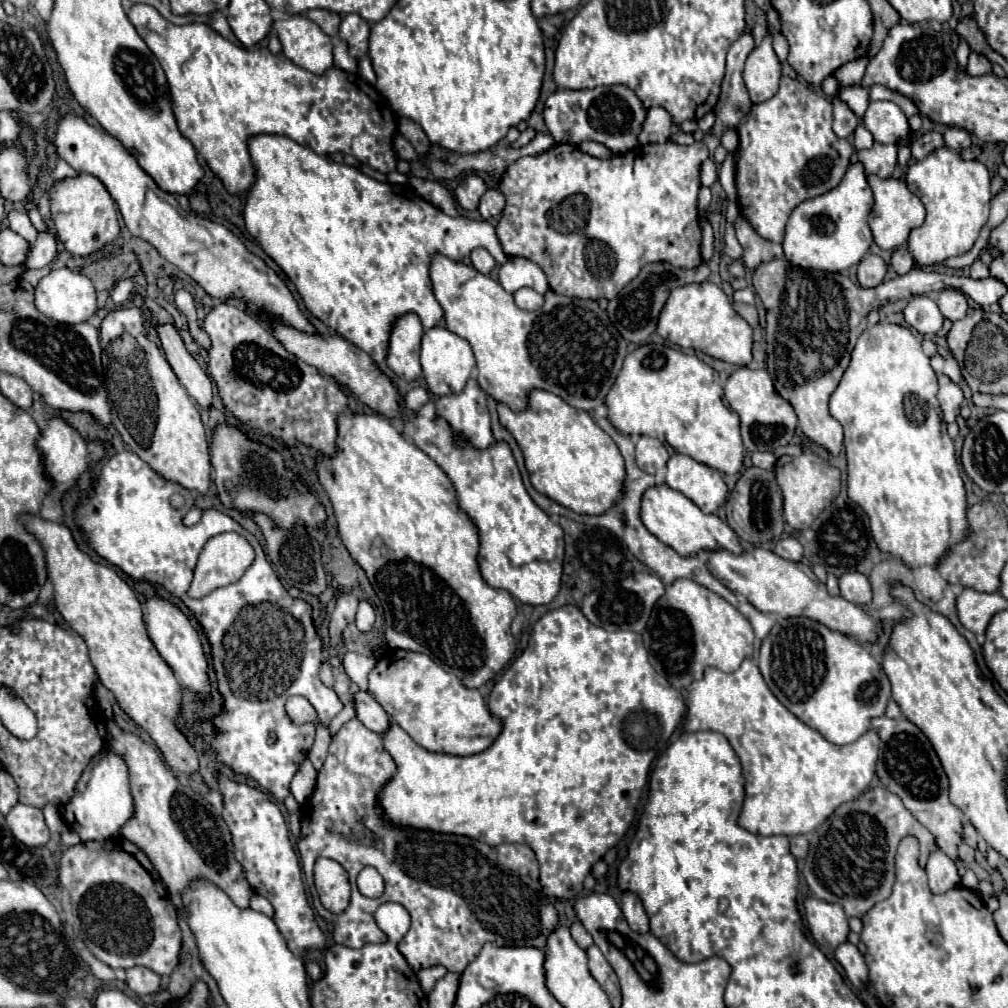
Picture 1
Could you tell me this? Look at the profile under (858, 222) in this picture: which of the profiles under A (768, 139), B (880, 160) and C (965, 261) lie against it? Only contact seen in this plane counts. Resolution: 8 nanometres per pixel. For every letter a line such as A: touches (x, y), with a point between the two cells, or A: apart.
A: touches (809, 199)
B: touches (863, 167)
C: apart

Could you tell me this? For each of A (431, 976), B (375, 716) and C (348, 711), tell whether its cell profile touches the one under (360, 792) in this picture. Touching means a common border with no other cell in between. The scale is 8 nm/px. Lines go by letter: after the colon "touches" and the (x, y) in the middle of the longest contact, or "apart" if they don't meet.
A: touches (434, 965)
B: touches (367, 727)
C: touches (344, 724)

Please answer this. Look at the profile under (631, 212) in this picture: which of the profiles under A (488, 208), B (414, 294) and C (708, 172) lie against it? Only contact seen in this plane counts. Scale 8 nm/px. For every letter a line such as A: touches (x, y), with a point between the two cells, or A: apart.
A: touches (505, 203)
B: touches (499, 241)
C: touches (699, 171)

